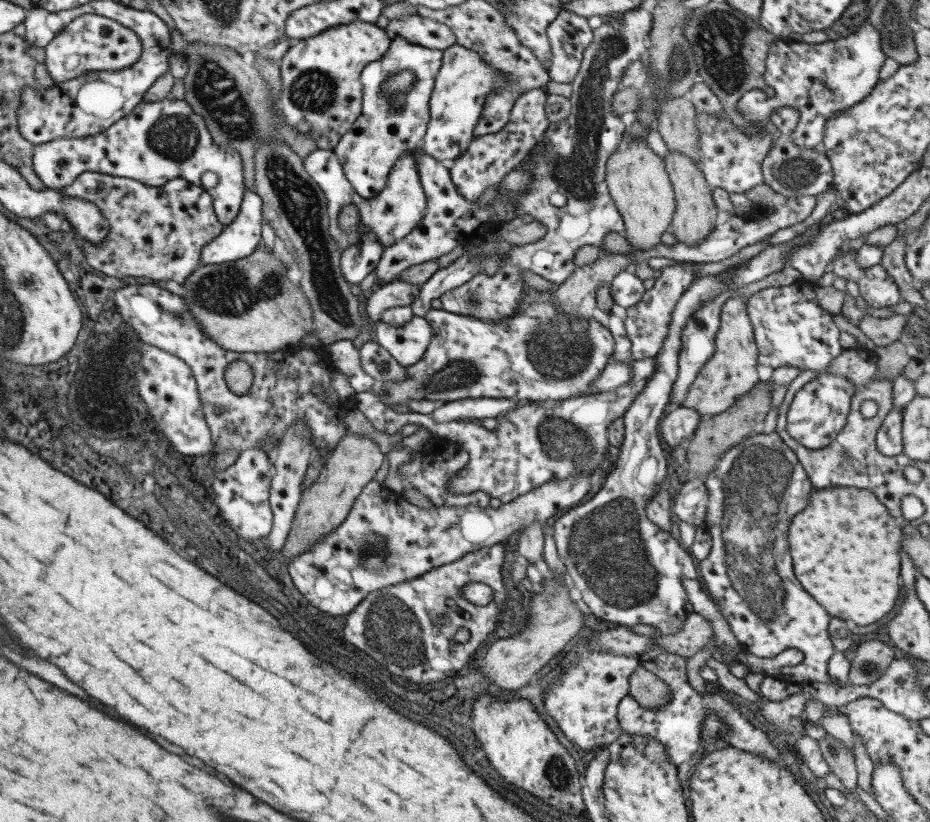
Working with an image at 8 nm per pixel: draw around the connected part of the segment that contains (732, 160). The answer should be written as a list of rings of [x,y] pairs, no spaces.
[[[697,114],[697,132],[701,150],[699,170],[711,190],[723,188],[729,194],[745,194],[763,184],[761,162],[769,150],[769,134],[761,136],[761,130],[737,132],[729,120],[717,120],[707,114]]]

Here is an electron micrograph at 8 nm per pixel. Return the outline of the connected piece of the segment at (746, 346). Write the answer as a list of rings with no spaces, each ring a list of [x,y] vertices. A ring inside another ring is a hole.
[[[737,294],[729,298],[721,306],[721,320],[719,320],[719,330],[715,334],[715,352],[713,356],[703,364],[703,368],[697,372],[691,388],[687,390],[683,402],[679,404],[681,408],[695,410],[699,418],[705,414],[719,416],[727,412],[737,400],[745,394],[749,394],[757,386],[757,346],[753,338],[753,326],[747,318],[747,300],[741,300]]]

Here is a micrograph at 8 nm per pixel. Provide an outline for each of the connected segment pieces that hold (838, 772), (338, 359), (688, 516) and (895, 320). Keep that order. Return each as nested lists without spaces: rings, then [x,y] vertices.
[[[825,736],[819,742],[821,754],[829,766],[829,770],[841,780],[843,788],[847,788],[857,800],[859,796],[855,794],[855,786],[857,786],[857,768],[855,768],[855,758],[853,754],[833,736]]]
[[[351,340],[333,342],[333,344],[325,346],[325,352],[329,356],[331,366],[347,374],[347,380],[355,392],[371,392],[375,378],[365,374],[357,364],[353,364],[355,358],[359,356],[359,350],[353,346]]]
[[[703,476],[699,480],[691,480],[691,482],[681,484],[681,490],[677,492],[671,510],[679,520],[703,526],[707,502],[709,502],[707,498],[709,498],[709,494],[707,494],[705,476]]]
[[[863,316],[859,320],[859,330],[875,342],[875,346],[889,346],[903,336],[903,328],[909,324],[909,316],[893,316],[887,320]]]

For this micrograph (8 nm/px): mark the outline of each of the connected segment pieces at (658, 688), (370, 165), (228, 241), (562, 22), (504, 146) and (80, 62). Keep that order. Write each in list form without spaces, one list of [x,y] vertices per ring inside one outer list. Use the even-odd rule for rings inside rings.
[[[639,666],[629,676],[629,696],[633,696],[643,708],[657,708],[665,704],[671,694],[659,676]]]
[[[397,36],[395,40],[391,40],[389,50],[381,60],[375,60],[373,64],[367,64],[361,70],[363,98],[359,118],[349,126],[349,130],[339,138],[337,146],[333,148],[343,168],[345,180],[361,198],[371,200],[377,192],[381,192],[387,184],[387,176],[395,166],[395,162],[403,158],[407,150],[417,150],[421,146],[429,124],[429,100],[441,62],[443,50],[421,48]],[[401,70],[411,70],[415,74],[411,90],[407,94],[399,94],[393,96],[391,100],[385,100],[381,96],[381,84],[385,82],[385,78]]]
[[[245,188],[245,196],[235,220],[221,230],[221,234],[209,240],[199,254],[199,266],[227,264],[241,260],[257,252],[261,240],[263,202],[261,198]]]
[[[561,8],[557,18],[547,26],[551,44],[549,80],[557,84],[573,84],[579,74],[583,52],[593,42],[593,28],[585,16]]]
[[[541,88],[525,92],[523,96],[519,96],[515,100],[509,120],[499,132],[475,138],[469,144],[469,148],[459,158],[455,158],[453,166],[449,168],[449,178],[451,178],[451,184],[455,186],[455,190],[463,198],[467,198],[471,202],[471,200],[477,200],[477,196],[485,188],[489,188],[489,186],[497,188],[499,182],[507,174],[511,174],[511,170],[515,170],[531,154],[531,150],[535,150],[535,146],[541,142],[545,130],[549,128],[549,122],[545,116],[545,102],[547,102],[547,94]]]
[[[79,16],[67,24],[47,46],[45,66],[55,84],[79,78],[91,72],[119,72],[139,62],[143,52],[139,36],[127,26],[105,16]]]

